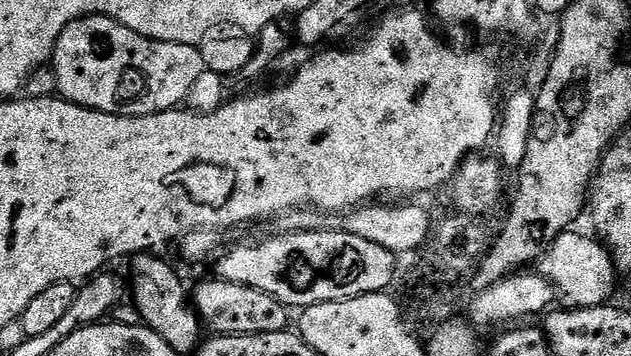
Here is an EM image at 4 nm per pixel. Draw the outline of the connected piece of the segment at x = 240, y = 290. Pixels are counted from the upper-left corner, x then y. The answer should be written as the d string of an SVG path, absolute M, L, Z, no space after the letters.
M211 277L192 288L191 302L193 310L209 327L214 336L219 335L266 335L279 333L288 328L290 312L271 293L259 293L259 289L251 289L247 285L235 285L229 281Z

